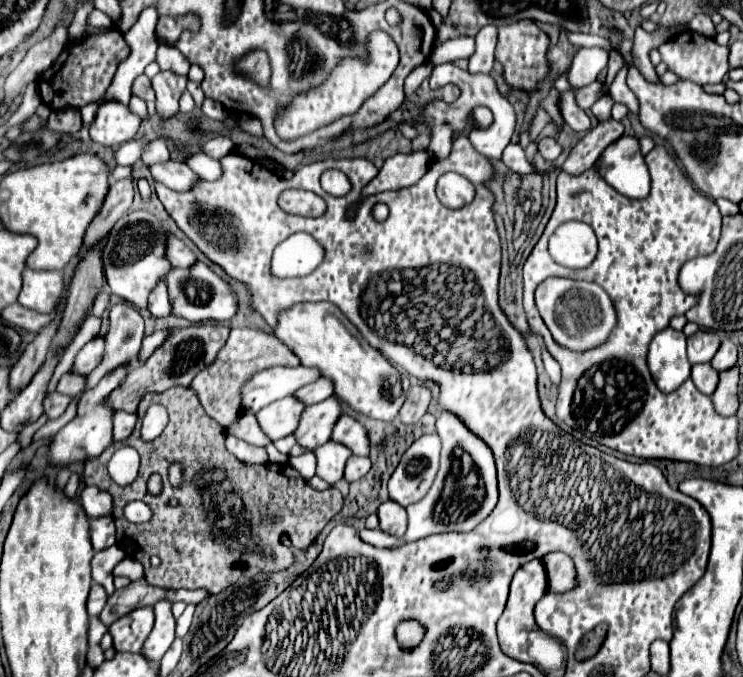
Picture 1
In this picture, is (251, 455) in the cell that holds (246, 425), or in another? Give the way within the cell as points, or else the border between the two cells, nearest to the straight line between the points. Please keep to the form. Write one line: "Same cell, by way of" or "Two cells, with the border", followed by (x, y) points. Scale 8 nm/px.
Two cells, with the border (226, 435), (236, 436), (237, 438), (240, 438), (241, 440), (244, 440), (245, 442), (252, 444), (253, 446), (264, 447)

